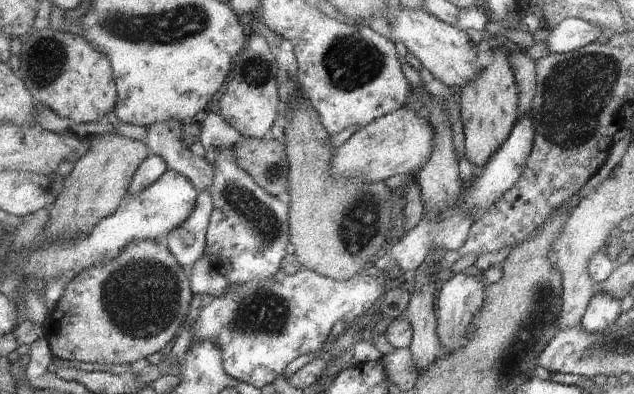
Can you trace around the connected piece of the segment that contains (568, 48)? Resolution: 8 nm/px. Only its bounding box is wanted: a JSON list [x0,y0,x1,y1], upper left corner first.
[542,17,604,54]

